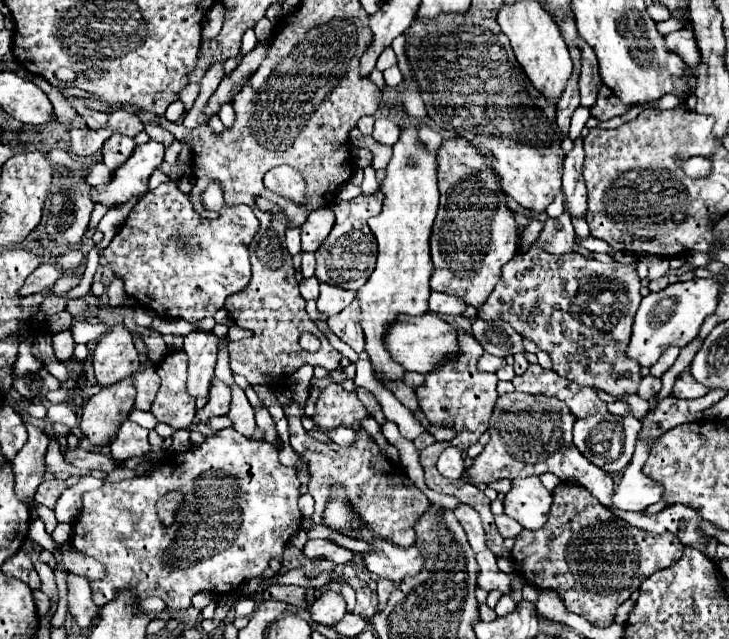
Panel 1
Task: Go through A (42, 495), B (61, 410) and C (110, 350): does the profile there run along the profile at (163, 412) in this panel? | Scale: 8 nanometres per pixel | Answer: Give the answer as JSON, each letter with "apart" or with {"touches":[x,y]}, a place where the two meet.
{"A":"apart","B":"apart","C":"apart"}

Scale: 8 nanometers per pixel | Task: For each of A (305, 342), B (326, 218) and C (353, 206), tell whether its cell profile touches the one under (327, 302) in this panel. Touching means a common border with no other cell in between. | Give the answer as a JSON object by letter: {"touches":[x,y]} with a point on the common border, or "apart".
{"A":"apart","B":"apart","C":{"touches":[338,286]}}

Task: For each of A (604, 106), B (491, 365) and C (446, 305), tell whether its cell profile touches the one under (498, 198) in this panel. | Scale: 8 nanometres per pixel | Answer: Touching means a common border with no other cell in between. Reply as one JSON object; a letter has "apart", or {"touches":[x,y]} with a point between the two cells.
{"A":"apart","B":"apart","C":{"touches":[451,294]}}

